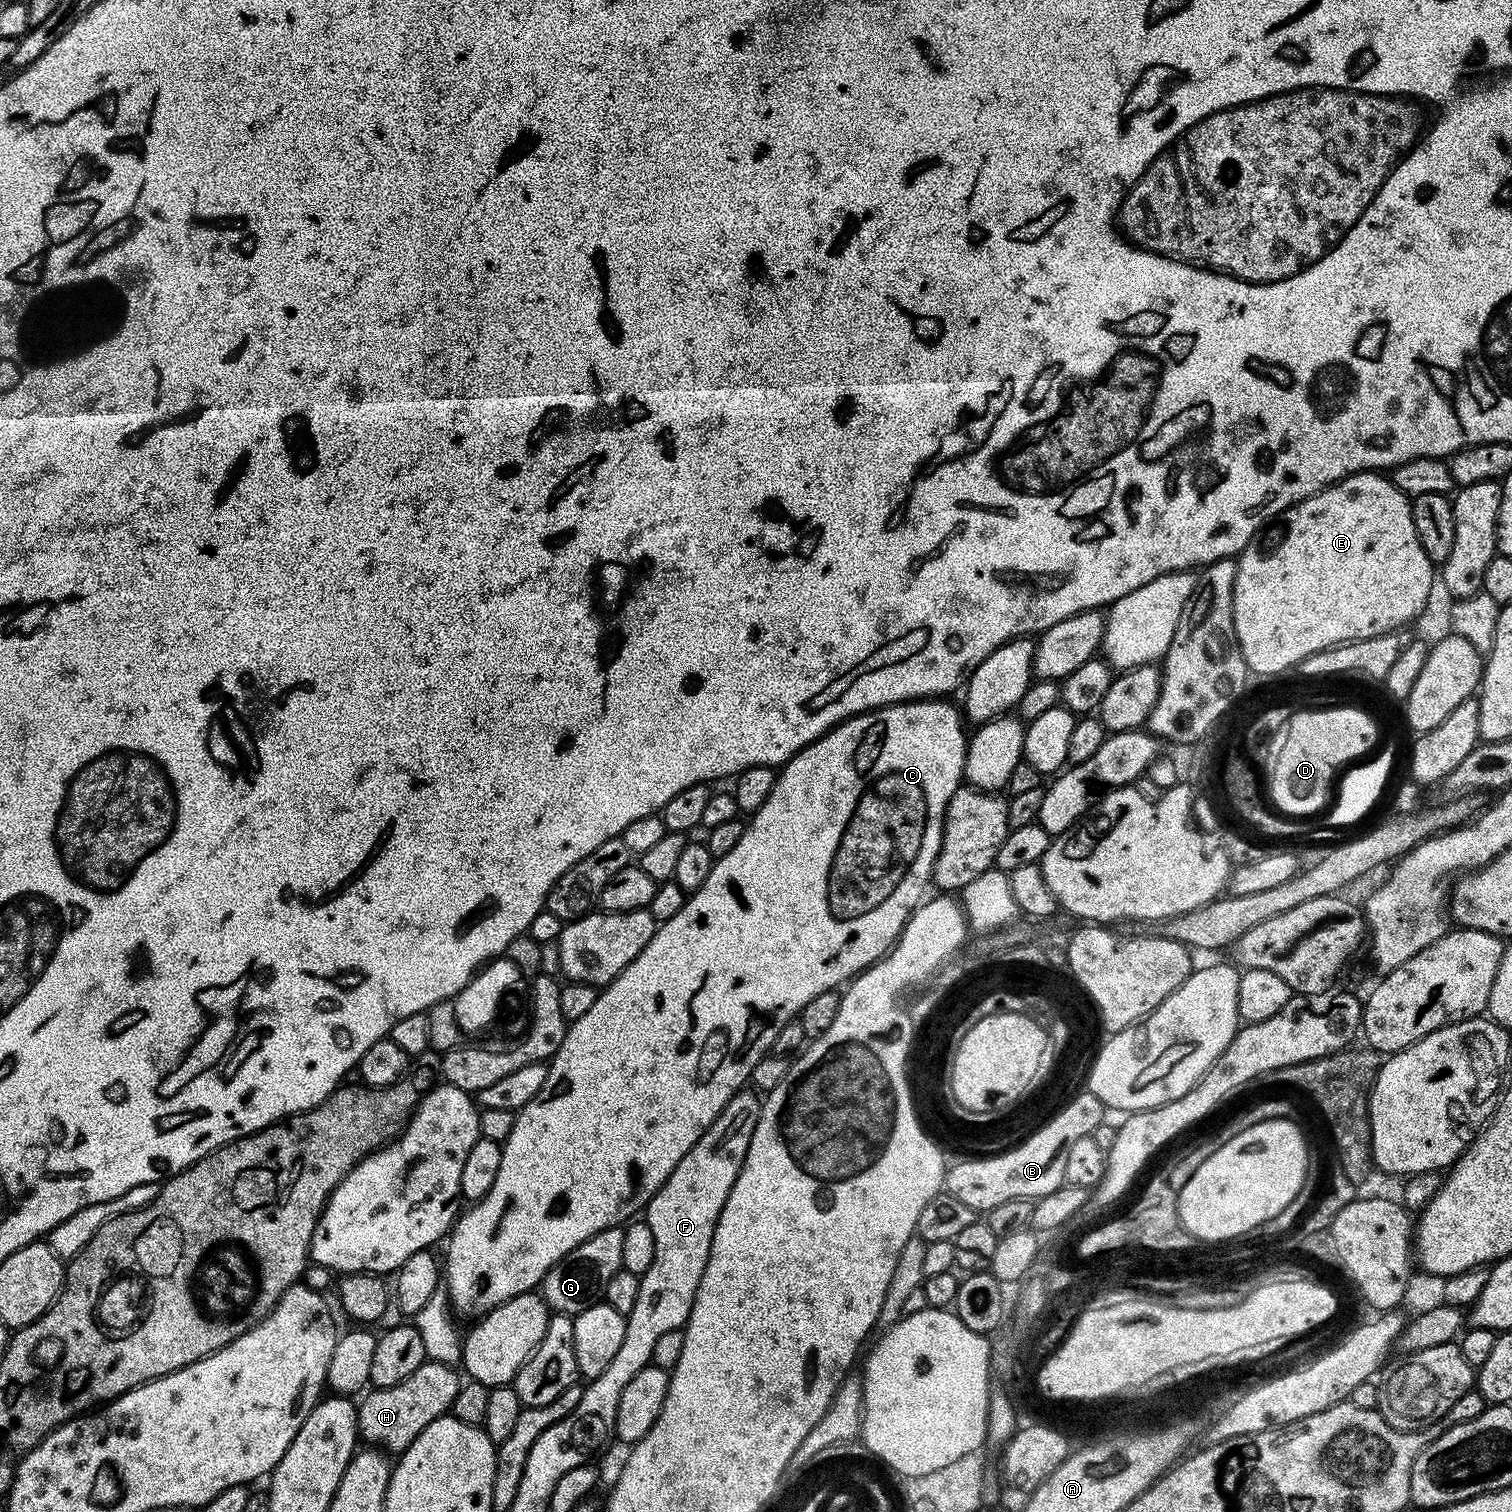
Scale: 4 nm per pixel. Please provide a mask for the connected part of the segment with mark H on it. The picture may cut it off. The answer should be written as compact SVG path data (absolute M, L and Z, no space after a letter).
M428 1360L398 1386L369 1391L363 1397L365 1400L359 1401L356 1413L359 1439L365 1445L375 1446L388 1454L403 1453L422 1430L430 1426L430 1422L434 1422L451 1409L462 1385L461 1373L456 1371L451 1364L439 1364Z

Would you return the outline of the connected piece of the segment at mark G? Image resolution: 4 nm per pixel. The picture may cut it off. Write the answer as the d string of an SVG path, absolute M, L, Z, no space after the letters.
M605 1226L602 1231L591 1233L586 1239L581 1240L578 1246L570 1250L570 1254L561 1256L553 1264L548 1265L548 1271L543 1273L539 1281L538 1292L553 1313L574 1318L590 1310L590 1306L603 1301L610 1278L614 1278L614 1274L618 1274L618 1270L624 1266L623 1237L623 1227Z

